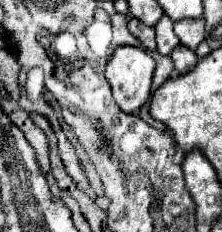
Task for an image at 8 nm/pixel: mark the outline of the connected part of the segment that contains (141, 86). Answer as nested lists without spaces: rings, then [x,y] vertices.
[[[118,46],[114,50],[106,66],[106,80],[124,112],[134,114],[148,100],[154,66],[156,62],[142,48]]]

